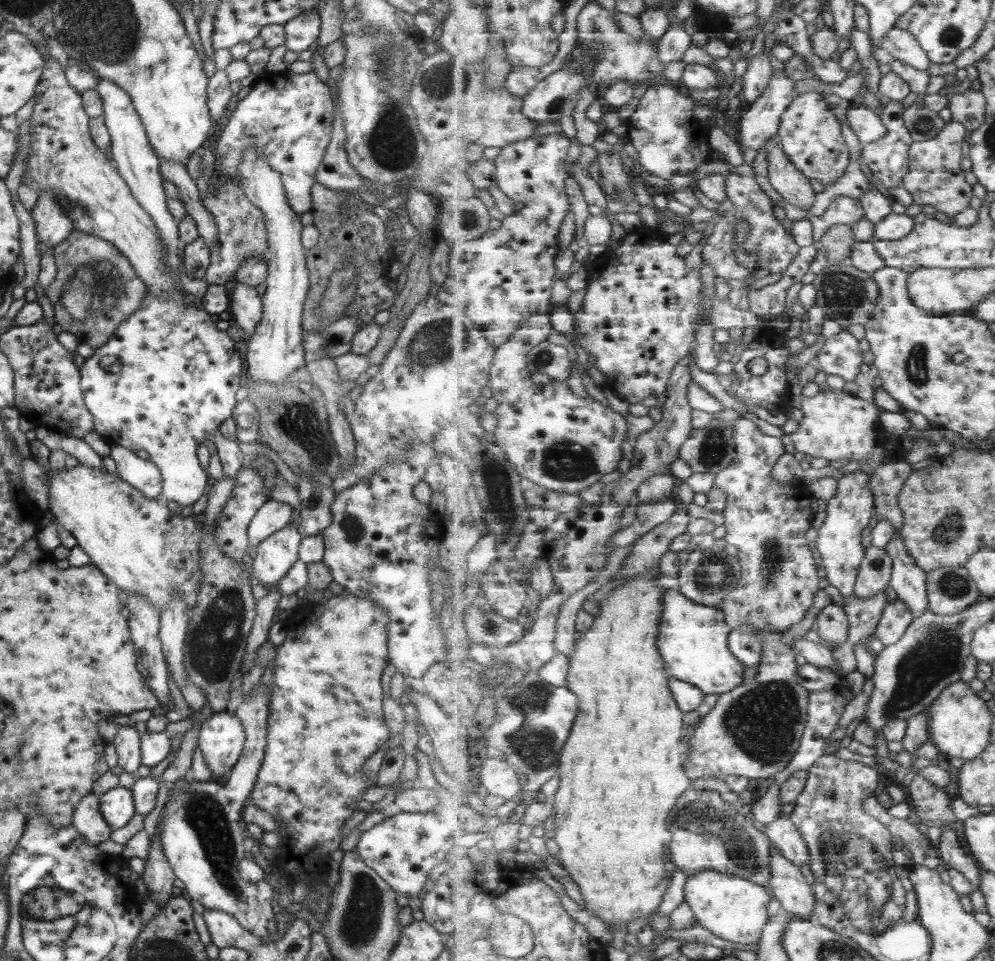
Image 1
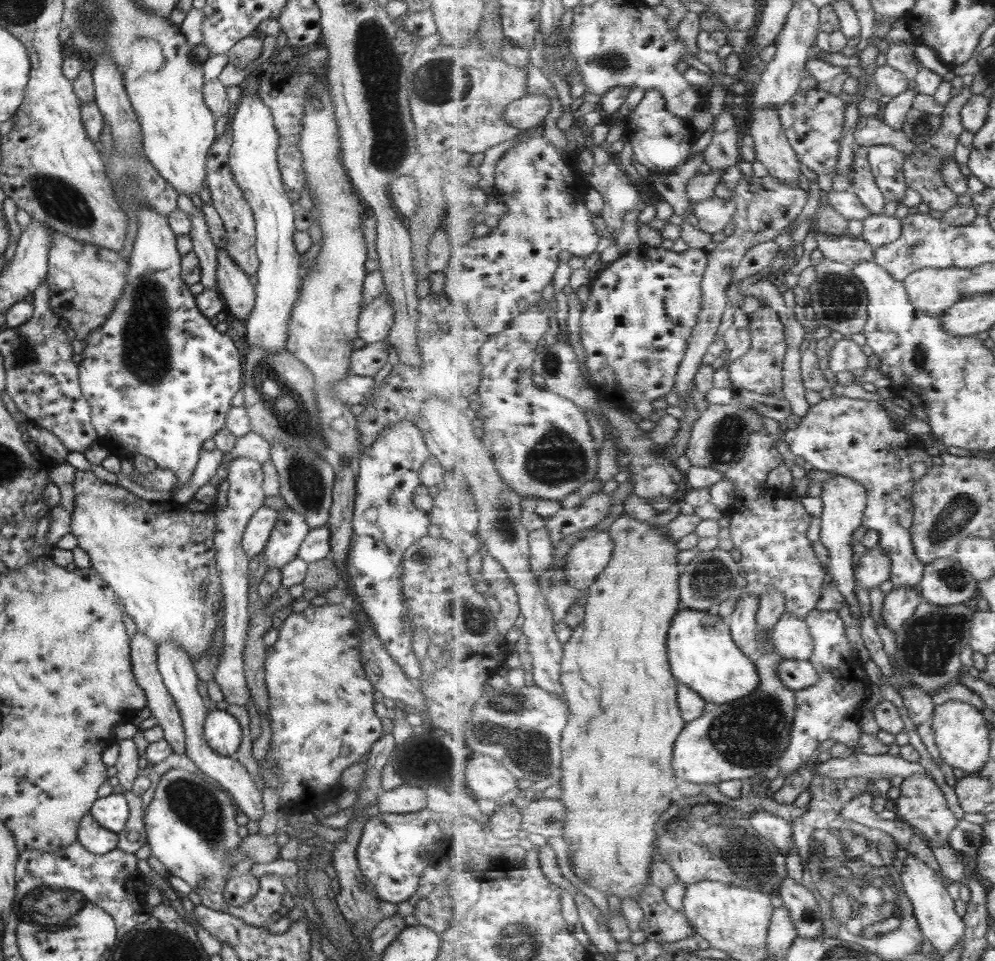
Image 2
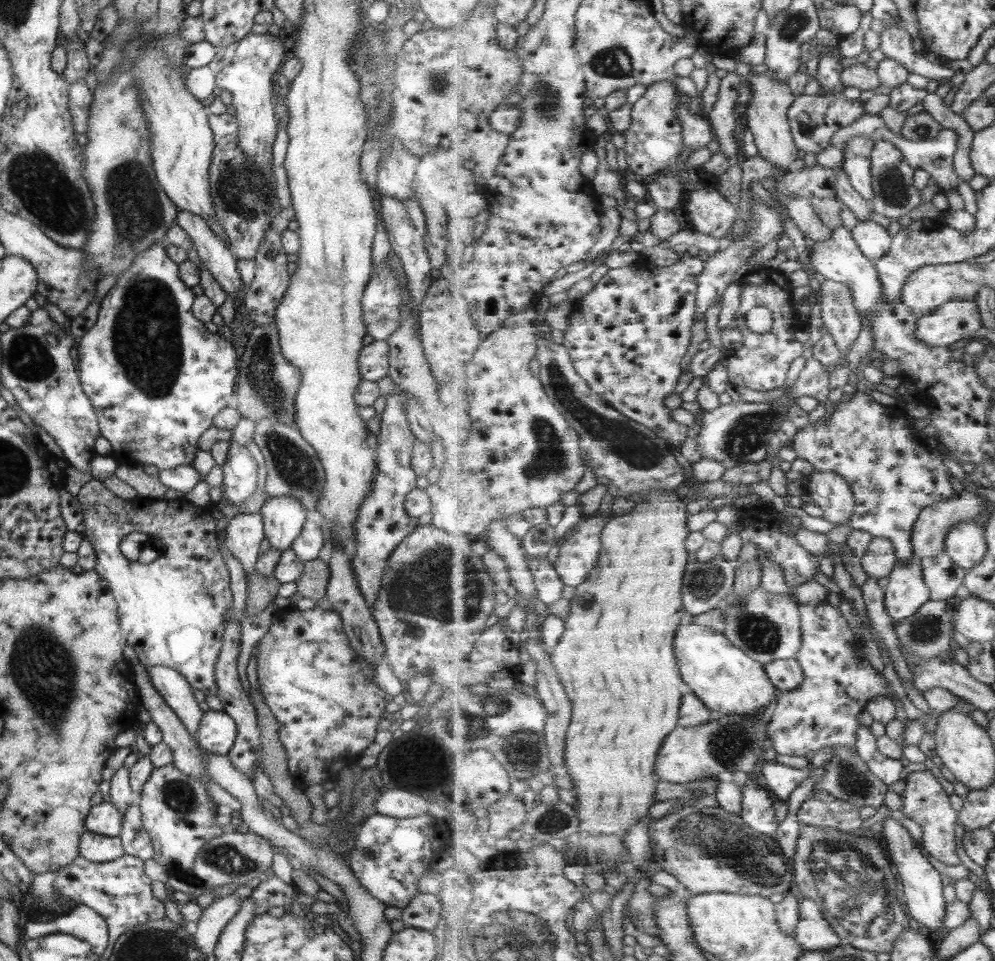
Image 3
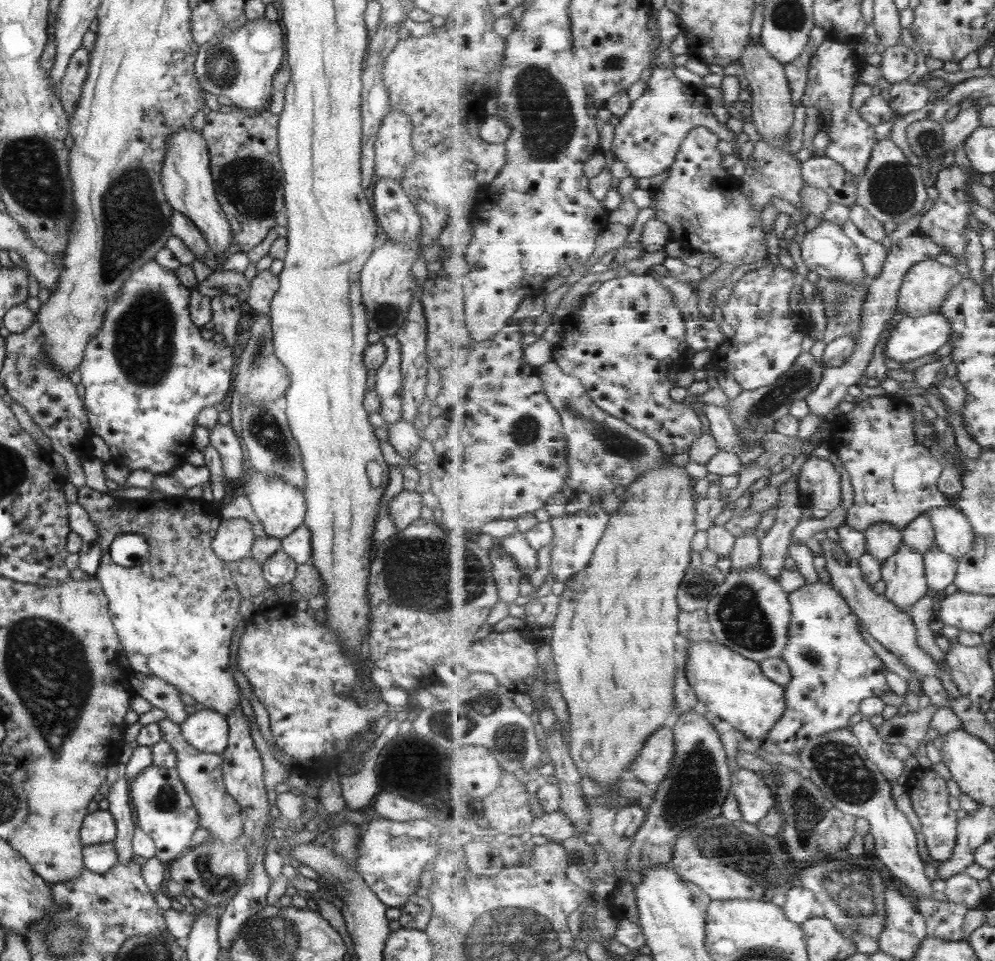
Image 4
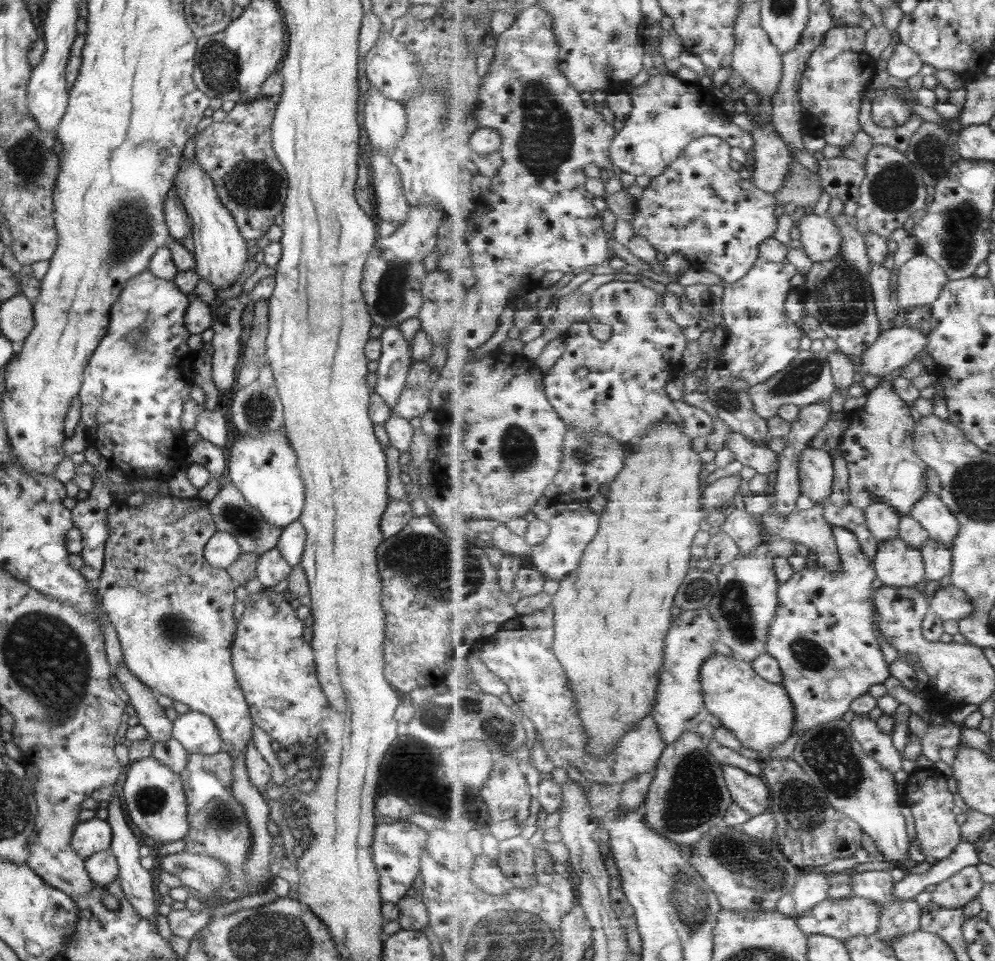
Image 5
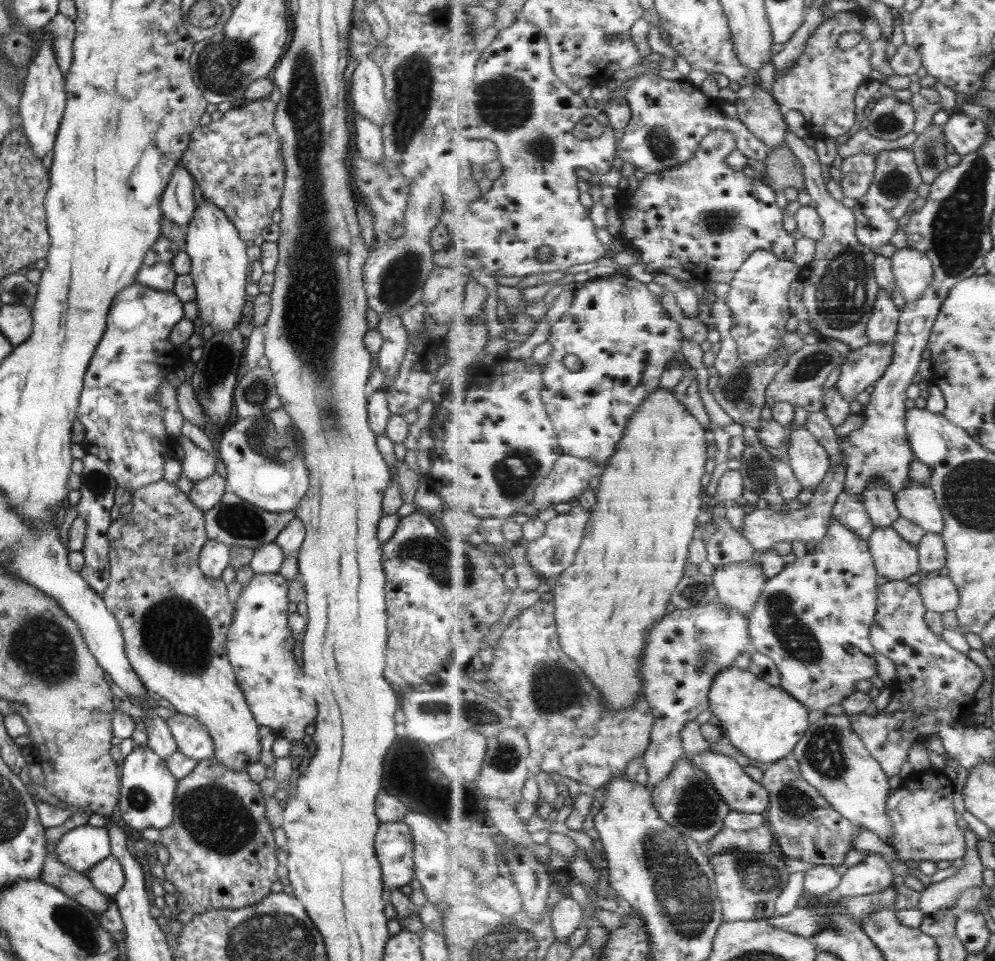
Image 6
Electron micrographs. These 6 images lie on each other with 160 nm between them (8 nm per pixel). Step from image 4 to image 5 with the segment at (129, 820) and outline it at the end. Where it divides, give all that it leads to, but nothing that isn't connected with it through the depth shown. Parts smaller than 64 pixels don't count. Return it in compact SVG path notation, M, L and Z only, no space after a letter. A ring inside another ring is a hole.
M118 792L115 793L106 804L107 816L104 820L111 829L110 849L115 857L118 866L118 885L121 887L127 902L138 912L139 916L146 918L148 922L155 923L155 896L153 895L153 882L149 872L139 865L138 834L126 819L124 808L119 798Z

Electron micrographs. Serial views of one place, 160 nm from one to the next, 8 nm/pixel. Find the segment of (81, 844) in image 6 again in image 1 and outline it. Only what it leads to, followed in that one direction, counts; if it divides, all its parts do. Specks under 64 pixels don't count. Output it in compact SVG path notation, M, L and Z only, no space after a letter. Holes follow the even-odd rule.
M118 785L98 796L100 813L111 830L123 828L136 813L132 800L131 790Z

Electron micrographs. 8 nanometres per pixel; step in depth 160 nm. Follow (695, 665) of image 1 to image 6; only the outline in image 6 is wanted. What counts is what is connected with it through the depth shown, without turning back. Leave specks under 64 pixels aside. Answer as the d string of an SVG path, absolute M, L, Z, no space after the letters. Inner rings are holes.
M735 665L727 667L715 678L710 690L710 712L718 719L719 728L737 750L748 758L760 761L764 766L786 759L795 750L798 742L809 730L809 709L791 693L780 686L769 684L753 671L742 670Z

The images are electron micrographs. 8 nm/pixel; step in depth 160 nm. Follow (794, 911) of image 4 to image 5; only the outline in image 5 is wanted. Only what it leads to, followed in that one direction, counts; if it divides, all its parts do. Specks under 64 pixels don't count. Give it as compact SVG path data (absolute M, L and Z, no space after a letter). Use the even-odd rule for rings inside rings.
M826 873L800 874L798 883L791 892L796 900L798 914L808 913L816 904L829 899L830 888L830 878Z

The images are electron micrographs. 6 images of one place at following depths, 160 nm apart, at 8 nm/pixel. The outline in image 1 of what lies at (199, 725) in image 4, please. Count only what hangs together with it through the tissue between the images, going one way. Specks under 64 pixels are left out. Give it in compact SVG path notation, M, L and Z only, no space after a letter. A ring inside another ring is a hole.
M226 711L213 713L201 722L196 746L214 781L220 781L219 776L225 776L237 762L244 740L245 733L239 719Z

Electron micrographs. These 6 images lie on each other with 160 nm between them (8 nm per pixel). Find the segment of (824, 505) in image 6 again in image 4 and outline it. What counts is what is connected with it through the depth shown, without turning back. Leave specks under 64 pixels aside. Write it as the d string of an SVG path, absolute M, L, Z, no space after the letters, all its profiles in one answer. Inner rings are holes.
M826 538L822 544L823 556L826 558L826 568L831 576L832 588L837 589L843 596L843 600L850 604L853 612L860 618L860 624L867 627L867 630L883 645L885 649L897 656L911 674L908 678L909 692L906 696L908 711L917 712L921 709L919 692L922 693L923 684L921 676L941 676L939 664L919 648L917 644L917 630L909 612L905 612L895 603L887 600L884 595L875 594L871 585L867 584L866 578L862 576L862 569L859 559L850 558L838 541Z

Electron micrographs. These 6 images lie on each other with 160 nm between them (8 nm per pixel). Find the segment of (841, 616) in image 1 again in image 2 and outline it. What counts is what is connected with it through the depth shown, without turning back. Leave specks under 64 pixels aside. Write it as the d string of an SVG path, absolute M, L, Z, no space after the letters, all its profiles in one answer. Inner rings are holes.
M815 608L806 616L805 622L815 641L815 654L810 662L819 673L820 679L803 690L796 690L798 706L790 746L777 764L779 774L784 778L798 771L799 766L803 766L811 758L811 754L815 754L817 746L825 740L836 740L858 752L862 732L857 722L861 720L859 713L864 708L863 700L872 685L865 673L864 664L855 658L851 650L845 632L845 620L839 616L837 609Z

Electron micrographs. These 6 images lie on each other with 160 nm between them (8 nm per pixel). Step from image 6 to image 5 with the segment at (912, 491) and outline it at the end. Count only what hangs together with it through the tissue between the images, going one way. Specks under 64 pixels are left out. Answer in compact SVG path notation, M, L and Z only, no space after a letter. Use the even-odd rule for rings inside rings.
M929 491L911 512L915 518L930 533L930 539L938 541L948 549L955 548L955 540L959 538L961 523L951 509L941 500L940 495Z

